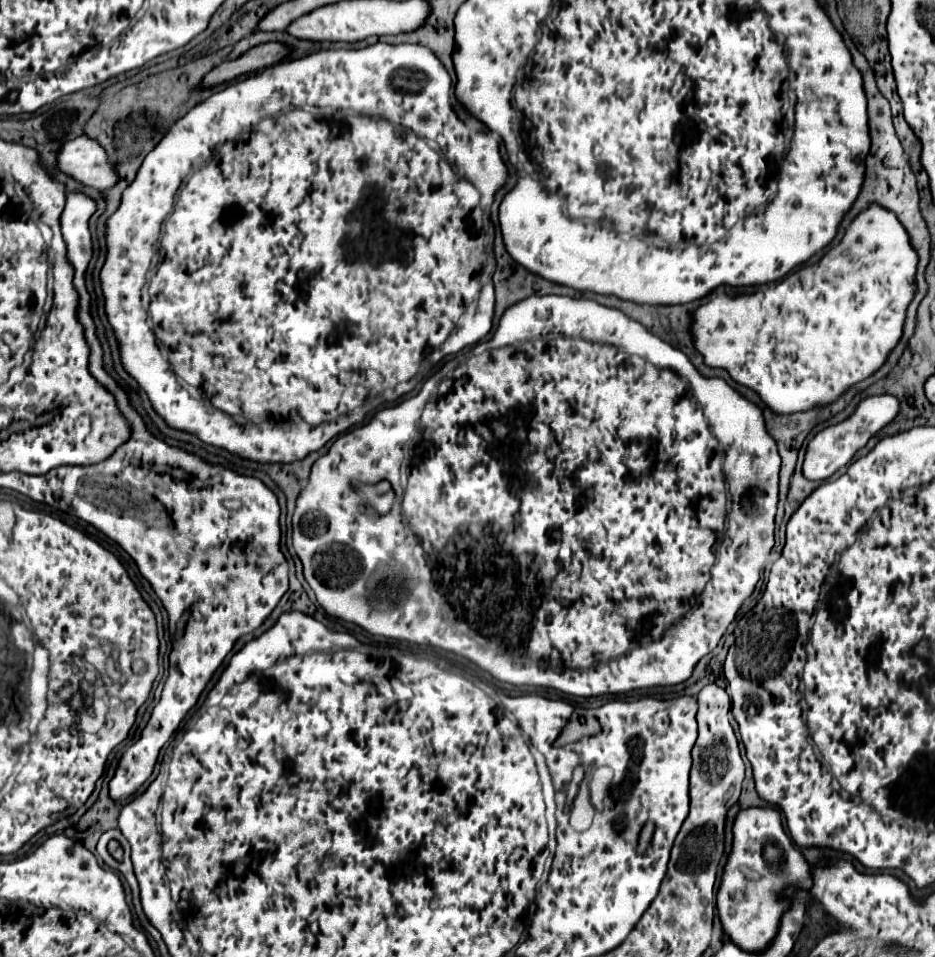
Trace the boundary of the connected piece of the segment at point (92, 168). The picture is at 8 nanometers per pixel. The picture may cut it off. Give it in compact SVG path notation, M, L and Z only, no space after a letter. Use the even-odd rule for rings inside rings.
M89 137L65 141L57 153L57 169L77 183L93 189L109 189L119 179L115 167L107 161L105 151Z

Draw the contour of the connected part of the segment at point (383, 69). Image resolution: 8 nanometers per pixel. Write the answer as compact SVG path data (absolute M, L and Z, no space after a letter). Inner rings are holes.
M375 43L375 45L369 45L369 47L363 47L363 49L331 49L331 51L317 51L317 53L311 53L307 57L301 57L301 59L293 59L293 61L283 61L283 63L277 63L277 65L271 65L267 69L263 69L261 73L255 73L243 81L237 81L237 83L231 83L227 85L223 91L219 93L213 93L209 99L201 101L199 105L195 105L185 117L181 117L169 131L167 131L167 137L163 137L163 141L159 141L159 145L155 145L155 149L145 157L143 165L139 167L139 173L135 177L135 181L123 191L121 195L121 205L119 209L105 221L105 241L107 241L107 257L105 257L105 265L101 269L101 289L103 289L103 297L105 297L105 313L107 313L107 319L113 327L113 333L117 337L117 343L119 343L119 355L121 355L121 363L123 363L123 369L139 383L139 387L147 393L149 401L151 401L151 407L155 409L155 413L171 427L171 429L177 429L177 431L185 431L185 433L191 433L195 435L197 439L201 439L203 443L207 445L213 445L217 449L225 449L241 459L249 459L249 461L257 461L257 463L293 463L293 461L299 461L299 459L305 459L309 453L313 451L319 451L329 439L337 437L339 433L351 429L353 425L359 425L363 423L365 415L371 413L373 409L355 409L359 399L357 399L357 391L363 391L367 389L369 393L381 393L385 389L395 389L399 383L403 381L411 381L417 371L419 371L419 363L429 355L433 353L433 349L437 349L437 345L443 343L445 335L449 333L451 327L455 327L457 319L465 313L465 307L467 304L473 303L479 295L479 303L477 303L477 313L475 317L471 317L471 321L465 321L461 327L457 327L447 339L443 345L449 345L449 339L455 341L455 339L465 339L467 345L473 345L477 343L479 339L483 339L489 331L491 331L491 325L493 325L493 315L495 315L495 293L493 293L493 283L487 281L481 289L481 281L479 281L479 275L483 271L483 261L485 261L485 233L483 233L483 213L479 209L479 197L481 197L481 207L485 211L489 211L493 199L495 199L495 193L507 183L507 177L509 177L509 171L507 171L507 165L503 163L501 159L501 153L499 153L499 141L493 139L487 131L481 131L481 129L475 129L473 125L465 125L463 121L459 121L459 115L455 113L453 105L451 105L451 75L447 73L447 69L443 69L443 63L435 57L435 53L431 53L431 49L423 47L423 45L387 45L387 43ZM245 127L249 131L243 131L239 133L239 129ZM427 139L433 139L439 143L439 151L431 149L427 145ZM187 179L187 183L181 187L181 181ZM153 253L157 255L159 253L159 263L153 265L151 269L151 279L149 279L149 297L151 297L151 303L149 303L149 315L147 311L143 309L143 303L141 303L141 289L143 289L143 283L145 283L145 277L147 277L147 271L149 271L149 265L151 265L151 259L153 259ZM147 317L151 317L153 321L153 329L149 327L147 323Z

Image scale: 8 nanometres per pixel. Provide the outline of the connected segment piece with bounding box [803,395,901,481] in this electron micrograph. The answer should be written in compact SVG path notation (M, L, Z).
M875 395L875 397L863 399L863 401L857 405L855 413L853 413L849 419L845 419L845 421L833 425L833 427L823 429L821 433L817 433L817 435L811 439L811 443L809 443L809 447L807 447L807 453L805 453L803 475L805 475L807 479L811 479L811 481L825 481L825 479L829 479L837 469L845 467L845 465L853 459L853 455L855 455L861 447L865 447L867 441L869 441L879 429L883 429L887 423L891 423L891 421L899 415L899 411L901 411L901 403L899 403L899 399L893 397L893 395Z

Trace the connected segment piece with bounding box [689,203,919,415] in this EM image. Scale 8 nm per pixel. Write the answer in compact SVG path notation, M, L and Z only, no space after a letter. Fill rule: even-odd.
M871 203L865 211L861 211L847 227L843 239L833 245L827 253L825 253L825 267L803 267L799 271L790 272L785 279L773 283L773 285L765 285L761 289L757 289L751 295L733 295L729 297L727 293L717 293L707 305L695 309L693 313L693 323L689 327L691 331L691 339L695 349L703 355L705 365L707 367L715 367L715 369L725 369L733 381L751 387L755 393L759 393L761 401L765 401L765 405L779 415L791 415L791 413L803 413L807 409L815 409L815 407L823 407L823 405L831 405L835 403L849 387L853 387L855 383L871 377L891 355L891 351L897 347L897 343L903 337L903 325L905 325L905 317L907 317L907 307L913 301L915 293L917 293L917 281L915 281L915 273L917 273L917 265L919 265L919 255L915 253L915 247L911 245L911 239L907 237L907 231L903 229L903 223L895 217L895 213L883 209L881 205Z

